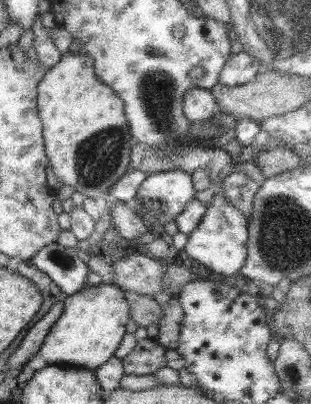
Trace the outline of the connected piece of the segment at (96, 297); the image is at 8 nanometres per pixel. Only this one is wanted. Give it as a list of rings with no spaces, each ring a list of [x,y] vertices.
[[[112,283],[85,284],[80,291],[65,296],[62,305],[60,317],[34,356],[40,357],[45,365],[72,365],[96,370],[112,357],[125,333],[130,309],[123,290]]]

